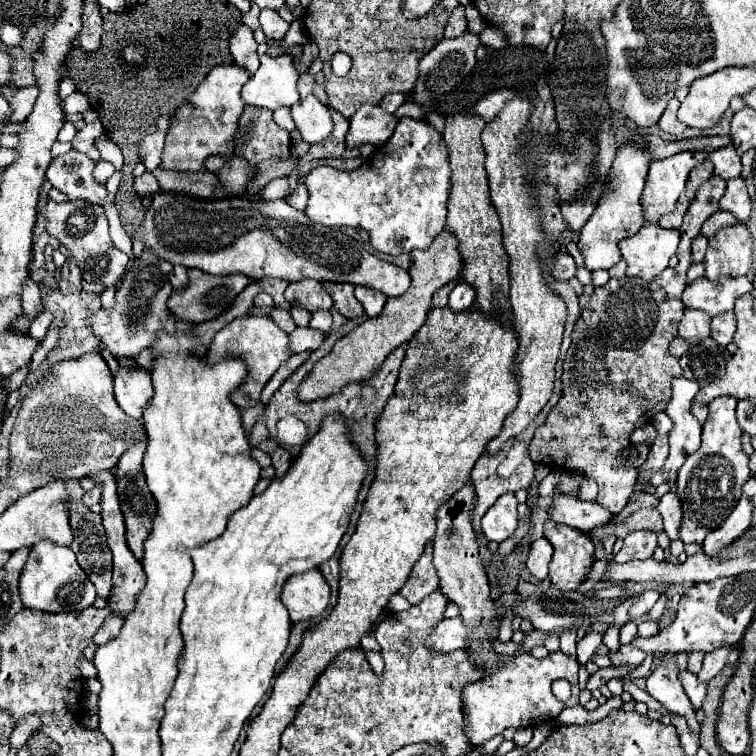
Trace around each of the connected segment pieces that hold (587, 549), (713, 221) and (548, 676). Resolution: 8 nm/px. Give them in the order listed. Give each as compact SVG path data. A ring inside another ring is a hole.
M550 517L544 523L544 537L554 547L554 555L550 561L552 585L560 591L574 591L592 569L592 539L582 531L552 521Z
M718 211L718 213L714 213L706 223L704 223L704 227L702 227L702 231L704 229L720 229L720 227L724 227L724 225L734 225L734 223L738 223L736 221L736 217L732 215L732 213L724 213L724 211Z
M562 651L548 653L544 659L536 659L530 653L520 653L504 661L492 675L464 685L460 697L464 717L462 731L472 745L480 745L494 735L500 735L504 729L530 727L534 723L554 719L566 707L578 705L578 661ZM556 679L566 679L572 685L572 697L568 703L558 701L550 689L552 681Z

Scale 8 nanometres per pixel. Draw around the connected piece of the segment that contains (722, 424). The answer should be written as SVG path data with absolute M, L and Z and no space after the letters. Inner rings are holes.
M718 397L708 405L710 415L702 427L702 445L678 471L676 485L684 513L678 537L684 543L702 545L704 537L712 529L718 529L724 523L724 517L732 513L736 501L742 495L742 485L752 477L748 469L748 457L740 445L742 431L736 421L736 403L738 401L732 397Z

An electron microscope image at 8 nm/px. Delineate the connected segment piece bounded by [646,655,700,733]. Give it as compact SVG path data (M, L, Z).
M666 655L664 661L652 671L652 675L648 675L646 691L668 711L685 716L692 731L700 732L700 723L695 717L692 703L678 681L678 667L674 665L674 655Z

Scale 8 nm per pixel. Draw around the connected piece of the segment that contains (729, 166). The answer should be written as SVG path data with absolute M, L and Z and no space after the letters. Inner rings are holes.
M726 145L722 149L716 149L708 157L714 163L714 175L720 175L722 179L740 177L742 165L740 165L740 155L736 153L734 145Z

